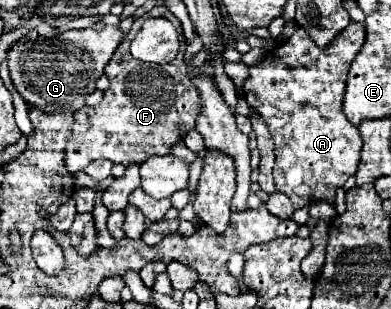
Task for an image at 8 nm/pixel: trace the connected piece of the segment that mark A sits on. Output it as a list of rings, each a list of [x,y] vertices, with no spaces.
[[[349,24],[327,48],[315,46],[307,32],[297,26],[285,44],[249,68],[243,96],[265,120],[273,136],[275,190],[287,194],[295,208],[319,200],[333,202],[335,190],[357,172],[363,140],[359,128],[343,112],[343,96],[349,66],[363,42],[363,24]]]

